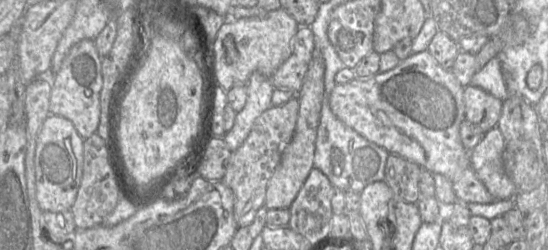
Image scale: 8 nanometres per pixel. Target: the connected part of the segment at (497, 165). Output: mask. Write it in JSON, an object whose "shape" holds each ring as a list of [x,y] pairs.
{"shape":[[[495,127],[485,133],[478,145],[469,153],[470,166],[495,200],[513,199],[515,184],[505,172],[503,152],[506,140]]]}

